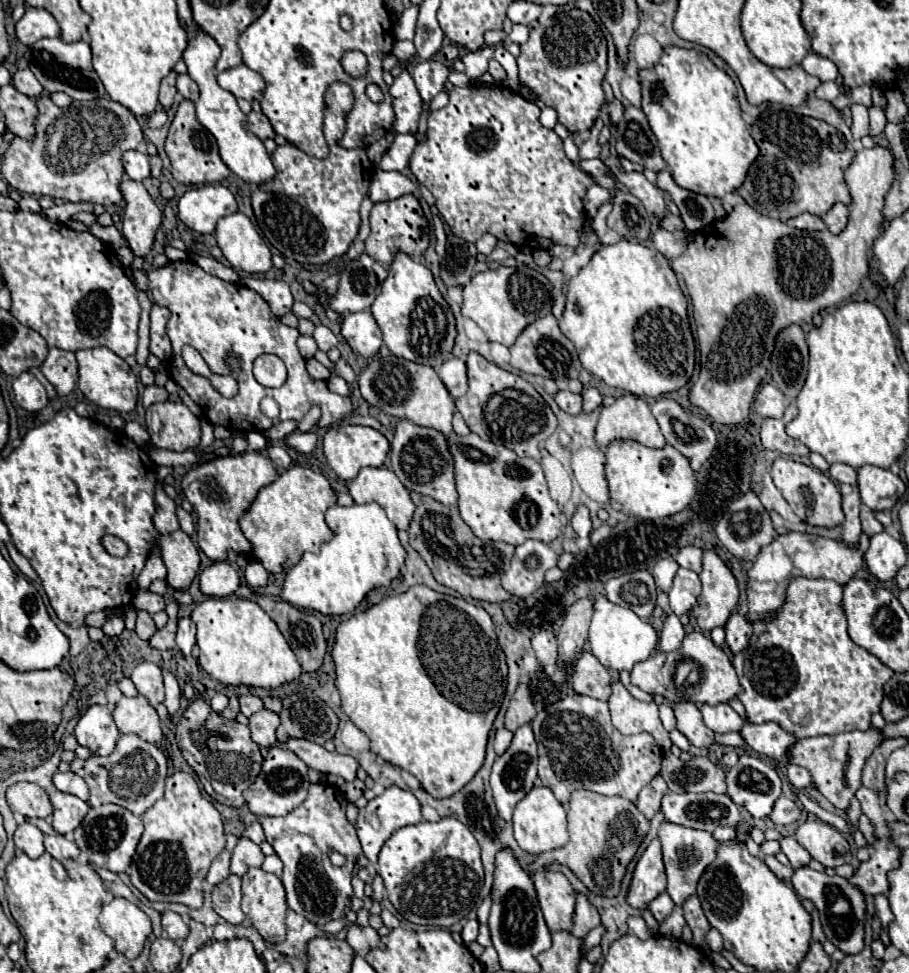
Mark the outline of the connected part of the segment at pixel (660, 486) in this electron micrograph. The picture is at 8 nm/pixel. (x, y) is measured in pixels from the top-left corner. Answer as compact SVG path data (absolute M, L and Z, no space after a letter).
M616 439L604 447L606 455L606 481L610 489L610 501L620 503L622 511L642 519L662 519L670 517L692 501L696 493L696 475L688 467L688 459L680 455L674 447L650 449L638 441Z

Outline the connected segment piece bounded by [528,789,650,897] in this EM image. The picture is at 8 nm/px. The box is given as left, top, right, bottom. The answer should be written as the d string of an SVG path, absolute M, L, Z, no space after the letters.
M578 789L570 795L566 813L570 841L560 849L538 855L528 871L535 872L543 866L562 863L568 865L582 879L588 891L604 897L618 895L626 865L636 855L644 835L650 829L650 821L638 811L632 801L622 797L606 797L586 789Z

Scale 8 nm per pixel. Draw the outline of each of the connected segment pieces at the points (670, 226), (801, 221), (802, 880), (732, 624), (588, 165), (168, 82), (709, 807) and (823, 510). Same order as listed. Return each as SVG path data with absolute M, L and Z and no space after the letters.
M672 214L666 215L661 221L660 221L660 229L666 229L666 231L688 231L685 229L685 225L680 218L680 216L675 216Z
M802 213L802 215L794 217L794 219L788 219L786 223L788 223L790 227L800 229L800 231L824 231L824 229L826 229L824 221L822 221L820 217L810 215L810 213Z
M800 867L794 869L792 879L790 879L794 891L804 897L810 899L818 911L820 911L820 921L822 921L822 929L826 933L826 937L844 953L856 953L862 951L864 947L864 913L866 913L866 905L864 905L864 895L860 893L860 889L852 887L844 877L830 877L826 873L818 873L810 867Z
M732 613L724 631L726 631L726 643L728 643L730 651L740 653L750 641L752 623L750 623L746 613Z
M598 158L593 159L592 161L581 160L580 165L583 170L596 176L597 176L597 169L599 170L600 173L602 173L602 175L608 174L608 170L606 169L605 164L603 164L603 162L601 162Z
M170 71L164 79L162 79L162 87L160 87L160 105L164 105L164 109L170 109L170 105L174 103L176 97L176 71Z
M666 793L662 799L662 813L670 823L710 833L718 825L738 827L742 823L738 807L732 799L716 793Z
M776 459L772 465L772 479L774 485L782 491L784 499L788 501L790 509L808 525L816 525L816 527L836 527L844 521L844 511L842 511L842 495L838 485L824 475L822 471L818 471L816 467L792 461L792 459Z

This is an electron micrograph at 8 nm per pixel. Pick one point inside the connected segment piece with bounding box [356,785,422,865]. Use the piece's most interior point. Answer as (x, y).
(395, 808)

